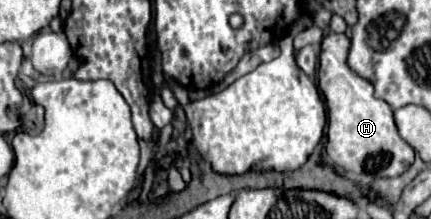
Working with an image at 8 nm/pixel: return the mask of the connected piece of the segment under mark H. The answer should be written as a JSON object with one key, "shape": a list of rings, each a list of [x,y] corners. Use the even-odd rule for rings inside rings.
{"shape":[[[335,32],[325,34],[321,44],[321,56],[319,56],[321,66],[317,78],[329,112],[327,154],[347,174],[365,180],[365,184],[377,178],[401,176],[413,164],[415,150],[399,136],[391,106],[375,98],[371,82],[359,78],[347,66],[347,46],[349,38],[345,34],[335,34]]]}

